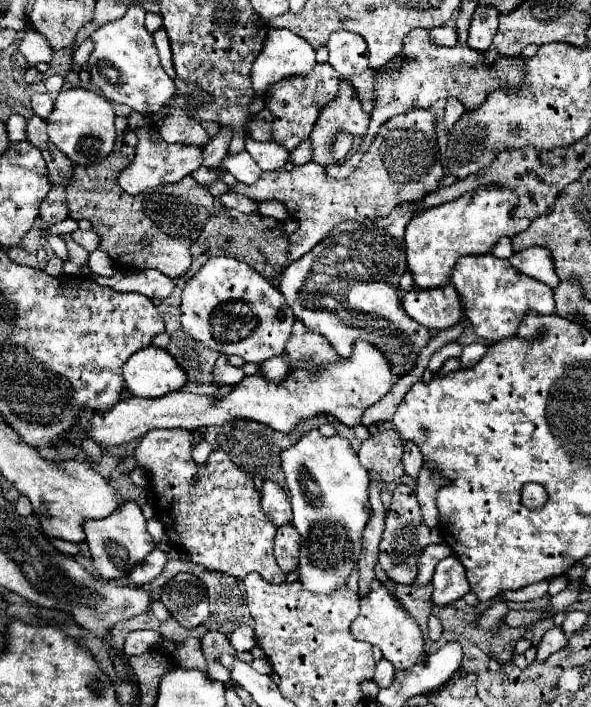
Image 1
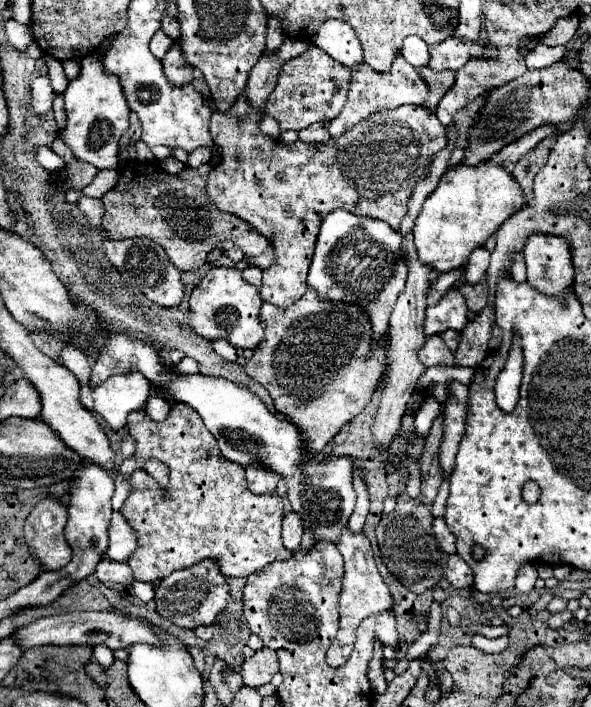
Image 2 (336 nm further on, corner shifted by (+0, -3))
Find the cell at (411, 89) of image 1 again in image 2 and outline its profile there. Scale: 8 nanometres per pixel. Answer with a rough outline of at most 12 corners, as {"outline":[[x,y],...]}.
{"outline":[[400,54],[386,72],[350,68],[348,102],[330,122],[340,136],[372,112],[422,104],[428,86]]}

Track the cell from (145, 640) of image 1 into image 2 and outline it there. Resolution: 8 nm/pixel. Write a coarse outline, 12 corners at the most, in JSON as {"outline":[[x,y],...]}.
{"outline":[[96,646],[92,656],[98,664],[110,666],[114,662],[112,650]]}

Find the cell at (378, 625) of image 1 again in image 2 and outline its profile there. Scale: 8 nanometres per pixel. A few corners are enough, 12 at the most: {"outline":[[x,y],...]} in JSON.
{"outline":[[344,528],[340,630],[326,664],[342,666],[358,624],[392,608],[370,540]]}

